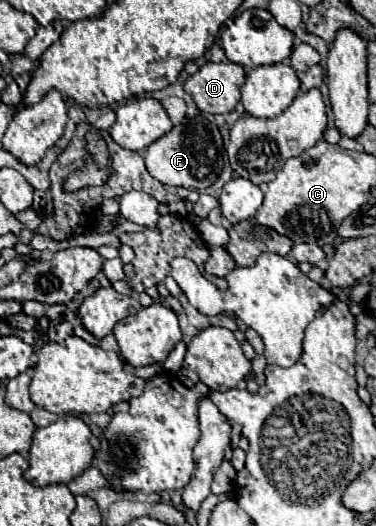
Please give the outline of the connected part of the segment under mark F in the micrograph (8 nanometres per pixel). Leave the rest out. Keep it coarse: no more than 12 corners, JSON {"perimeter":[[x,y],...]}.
{"perimeter":[[186,118],[146,150],[168,186],[206,190],[224,168],[218,126]]}

